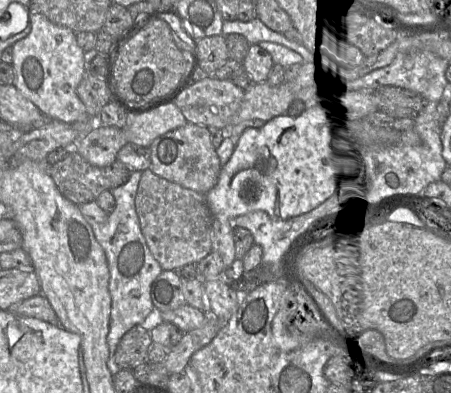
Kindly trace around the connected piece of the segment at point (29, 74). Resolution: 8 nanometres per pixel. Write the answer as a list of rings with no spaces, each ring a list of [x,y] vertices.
[[[32,5],[30,27],[29,34],[12,46],[14,86],[51,120],[65,123],[87,121],[90,116],[77,95],[77,86],[87,70],[87,64],[84,51],[77,43],[76,33],[50,22]]]

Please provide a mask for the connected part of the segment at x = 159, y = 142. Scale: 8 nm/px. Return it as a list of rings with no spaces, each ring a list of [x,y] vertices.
[[[187,122],[184,126],[157,137],[149,149],[149,169],[154,174],[201,194],[206,194],[216,185],[221,164],[207,127]]]

